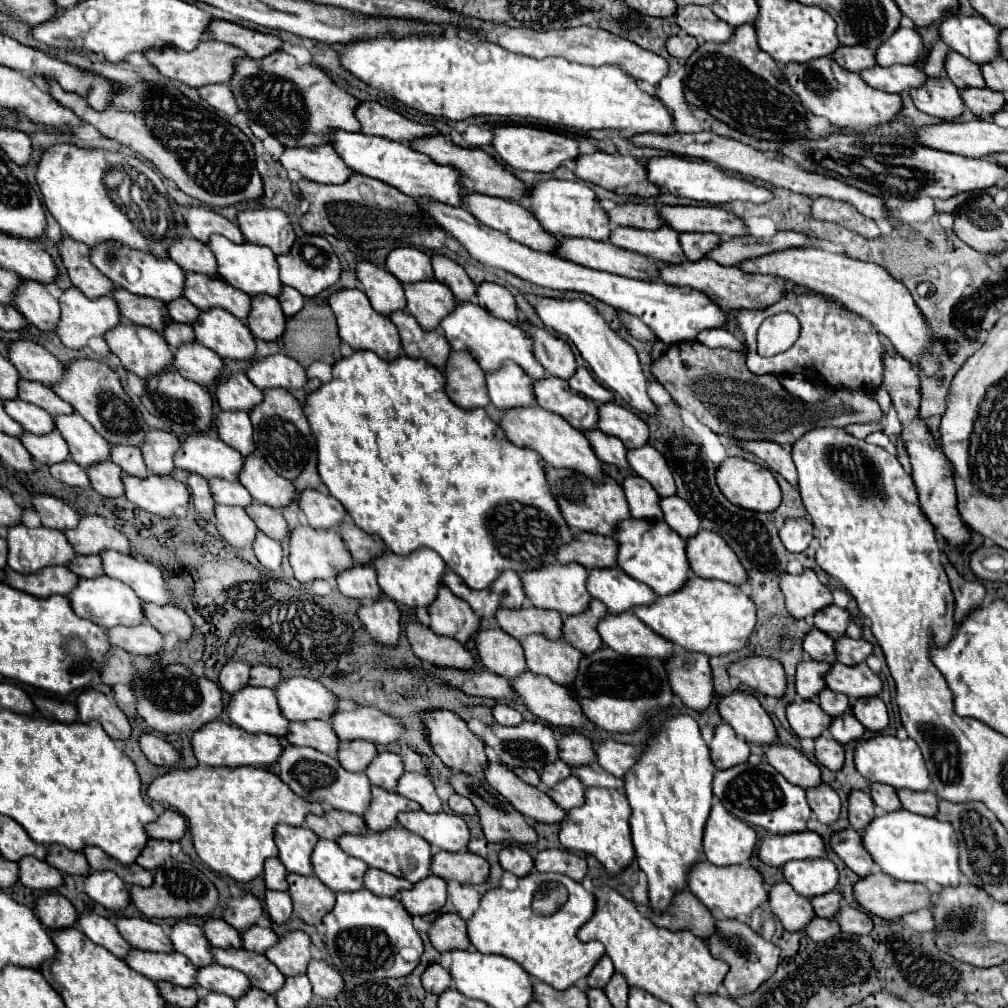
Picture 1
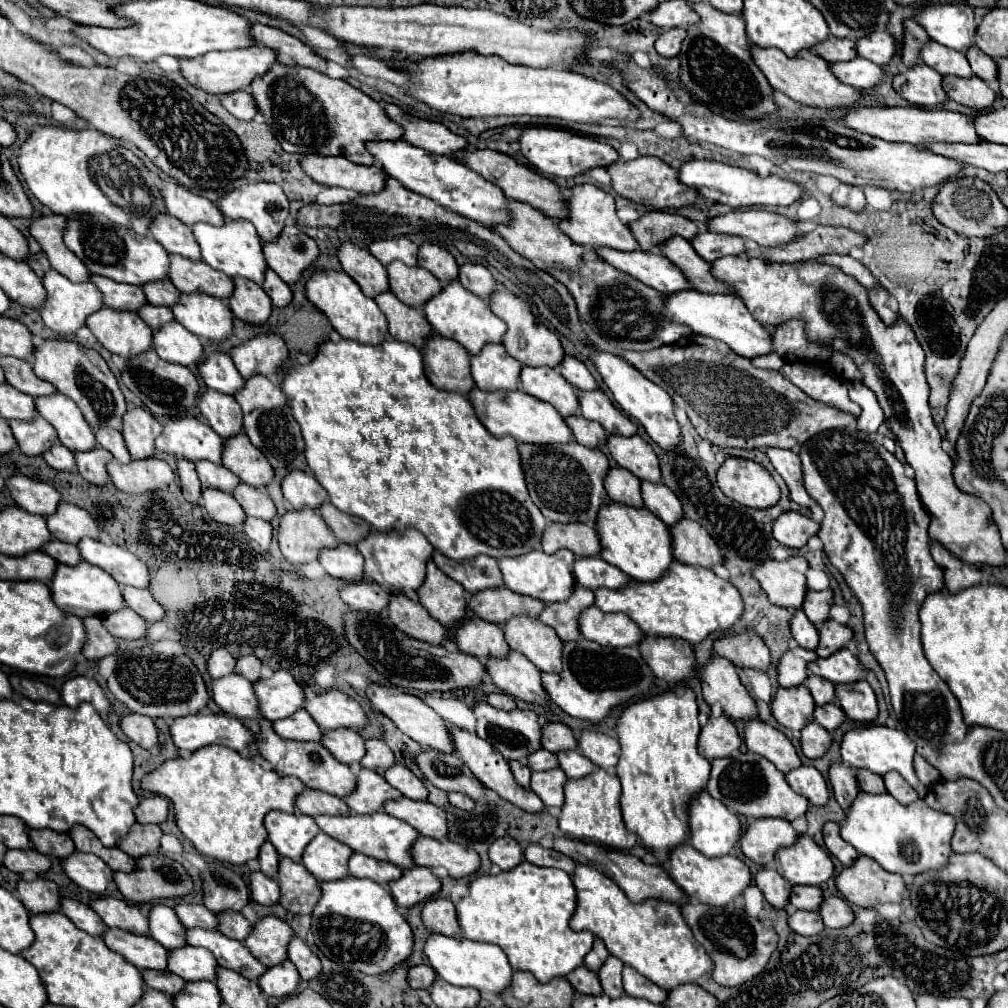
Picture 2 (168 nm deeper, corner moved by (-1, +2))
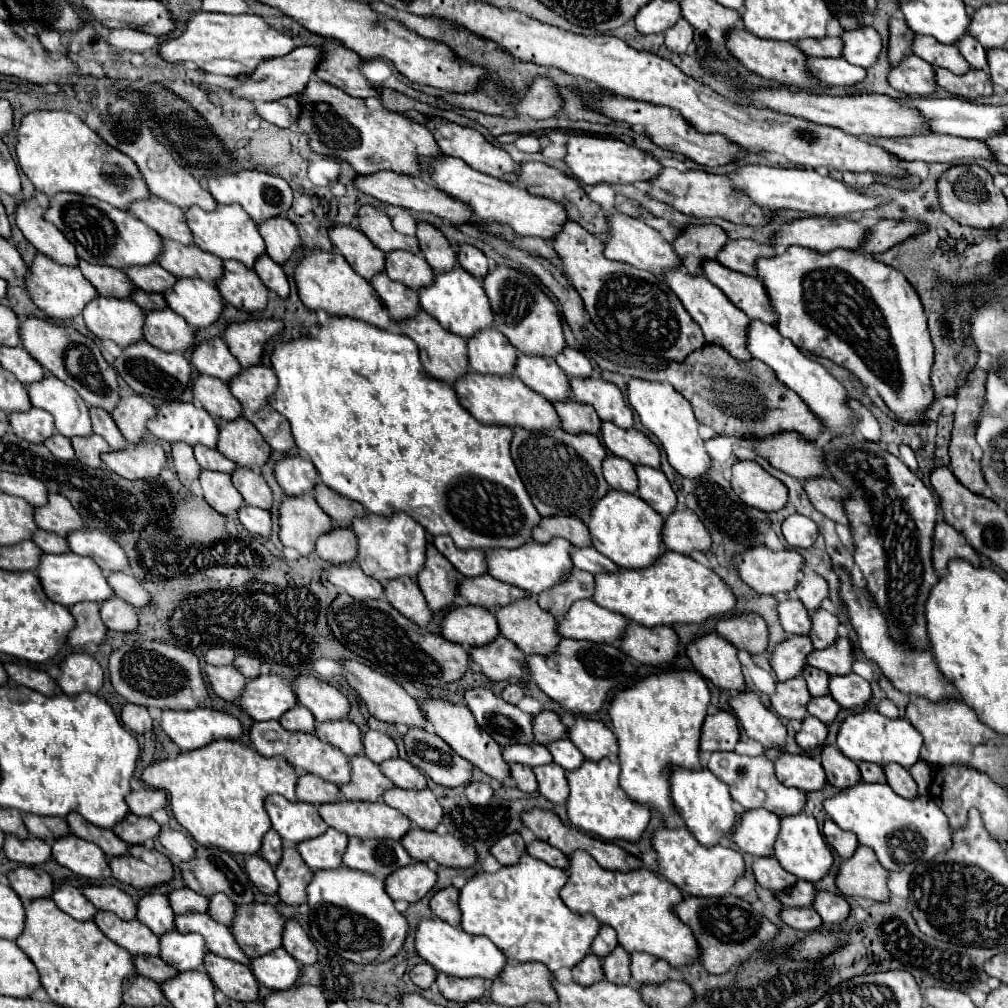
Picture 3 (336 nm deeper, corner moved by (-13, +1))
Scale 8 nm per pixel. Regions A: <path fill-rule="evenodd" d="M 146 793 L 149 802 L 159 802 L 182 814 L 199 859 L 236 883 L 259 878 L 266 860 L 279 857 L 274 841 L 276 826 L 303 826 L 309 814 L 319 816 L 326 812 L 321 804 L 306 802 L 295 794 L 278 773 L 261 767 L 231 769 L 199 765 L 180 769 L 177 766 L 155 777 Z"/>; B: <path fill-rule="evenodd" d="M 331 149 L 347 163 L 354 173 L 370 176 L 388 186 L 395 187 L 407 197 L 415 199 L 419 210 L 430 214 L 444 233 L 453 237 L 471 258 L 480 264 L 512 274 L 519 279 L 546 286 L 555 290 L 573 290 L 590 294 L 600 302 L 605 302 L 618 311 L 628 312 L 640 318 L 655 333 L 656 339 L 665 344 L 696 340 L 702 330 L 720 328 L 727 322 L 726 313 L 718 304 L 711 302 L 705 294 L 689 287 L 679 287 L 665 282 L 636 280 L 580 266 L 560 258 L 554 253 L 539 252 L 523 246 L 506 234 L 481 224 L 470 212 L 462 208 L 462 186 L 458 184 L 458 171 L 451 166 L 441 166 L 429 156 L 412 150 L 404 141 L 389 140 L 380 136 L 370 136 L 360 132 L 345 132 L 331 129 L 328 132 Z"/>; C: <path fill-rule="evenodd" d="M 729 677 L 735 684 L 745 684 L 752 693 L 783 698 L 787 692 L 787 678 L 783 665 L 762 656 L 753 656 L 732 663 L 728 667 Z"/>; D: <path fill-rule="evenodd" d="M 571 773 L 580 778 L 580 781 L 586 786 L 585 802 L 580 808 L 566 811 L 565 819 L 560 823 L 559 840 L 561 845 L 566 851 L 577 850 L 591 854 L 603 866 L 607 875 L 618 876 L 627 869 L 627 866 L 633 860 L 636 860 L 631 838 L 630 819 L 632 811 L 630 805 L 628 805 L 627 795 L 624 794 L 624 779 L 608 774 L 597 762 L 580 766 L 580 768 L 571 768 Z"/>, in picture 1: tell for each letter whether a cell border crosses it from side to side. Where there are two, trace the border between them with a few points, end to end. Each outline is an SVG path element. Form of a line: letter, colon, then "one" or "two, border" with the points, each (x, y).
A: one
B: two, border (415, 199), (436, 200), (444, 204), (461, 207)
C: one
D: two, border (586, 787), (608, 787), (623, 792)

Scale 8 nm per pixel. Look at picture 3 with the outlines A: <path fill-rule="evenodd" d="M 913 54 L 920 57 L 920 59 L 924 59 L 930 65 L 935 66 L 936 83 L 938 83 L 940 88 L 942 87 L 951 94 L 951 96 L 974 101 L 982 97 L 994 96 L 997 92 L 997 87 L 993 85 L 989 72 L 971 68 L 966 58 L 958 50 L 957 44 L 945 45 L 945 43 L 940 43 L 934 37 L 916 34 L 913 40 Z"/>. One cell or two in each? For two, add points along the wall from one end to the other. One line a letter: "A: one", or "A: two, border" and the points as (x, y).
A: two, border (935, 68), (948, 68), (956, 74), (963, 74), (971, 69)

